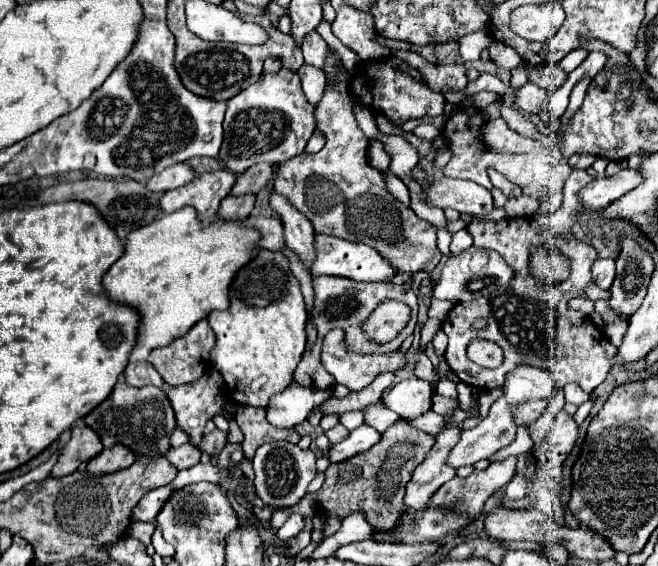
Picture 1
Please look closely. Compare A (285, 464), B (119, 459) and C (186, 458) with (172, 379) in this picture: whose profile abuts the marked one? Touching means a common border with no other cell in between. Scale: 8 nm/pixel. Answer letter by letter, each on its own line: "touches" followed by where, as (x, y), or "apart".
A: apart
B: apart
C: apart

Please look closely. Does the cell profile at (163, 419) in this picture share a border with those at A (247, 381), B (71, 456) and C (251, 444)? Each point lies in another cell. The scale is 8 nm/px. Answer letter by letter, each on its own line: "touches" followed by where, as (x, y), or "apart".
A: apart
B: touches (94, 432)
C: apart

